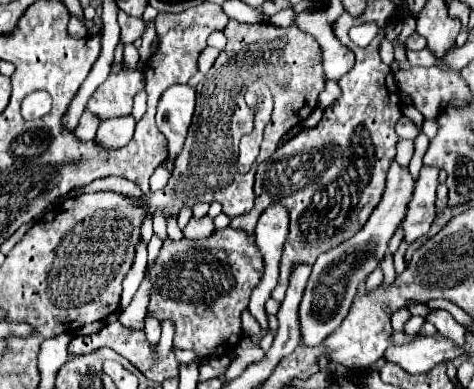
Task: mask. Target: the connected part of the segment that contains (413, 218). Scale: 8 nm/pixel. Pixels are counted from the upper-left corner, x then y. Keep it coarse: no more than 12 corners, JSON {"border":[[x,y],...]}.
{"border":[[421,168],[403,220],[407,242],[425,236],[435,218],[439,168]]}

